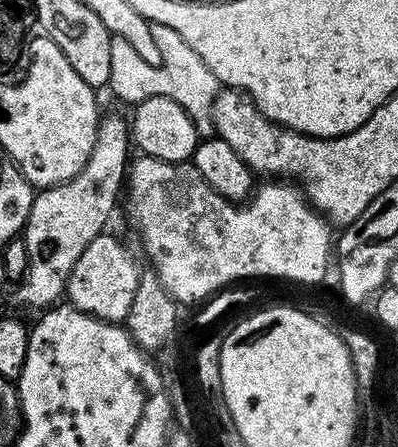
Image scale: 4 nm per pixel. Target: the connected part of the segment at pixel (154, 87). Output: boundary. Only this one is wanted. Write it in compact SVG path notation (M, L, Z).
M150 22L150 36L154 36L154 41L158 43L158 52L162 56L157 66L146 64L146 60L142 60L142 56L138 56L138 52L134 52L130 44L126 44L126 40L112 37L108 81L110 90L129 104L141 102L150 96L170 96L170 100L178 100L178 104L186 108L186 116L194 120L194 128L200 139L215 138L216 129L212 113L214 100L222 89L221 82L216 79L214 72L210 72L210 68L206 68L206 60L202 60L202 56L198 56L198 52L194 52L194 48L190 48L190 44L186 44L186 40L178 36L178 32L174 32L174 28L166 28L166 24Z

